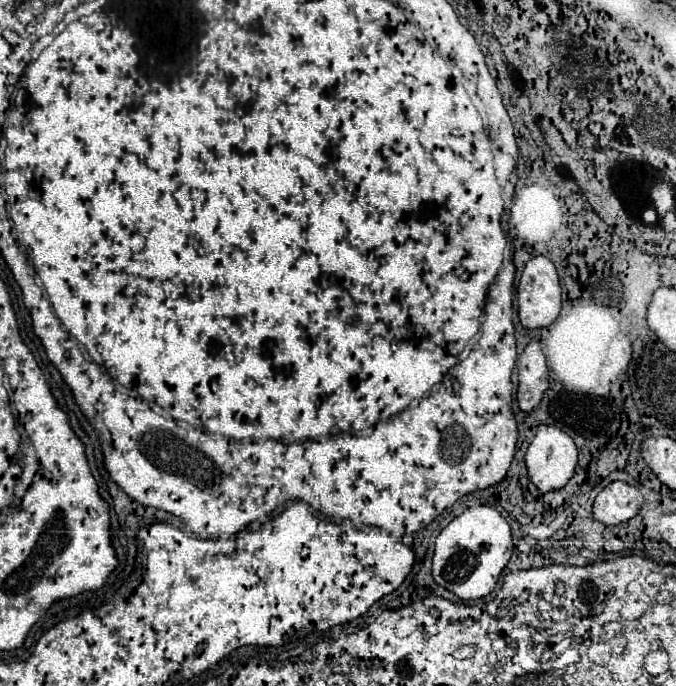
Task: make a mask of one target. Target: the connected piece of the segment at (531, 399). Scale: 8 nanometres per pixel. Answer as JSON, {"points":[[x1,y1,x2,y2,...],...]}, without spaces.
{"points":[[530,342,518,358,518,406,522,412,536,408,548,390,548,366,544,352]]}

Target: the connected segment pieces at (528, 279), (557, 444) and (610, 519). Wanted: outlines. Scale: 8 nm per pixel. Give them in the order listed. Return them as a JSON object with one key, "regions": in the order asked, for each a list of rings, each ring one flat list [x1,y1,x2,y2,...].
{"regions":[[[536,256,526,264,516,296,522,326,544,328,558,318,562,288,556,268,546,256]],[[538,426,534,440,530,442,530,446,526,450,526,466,528,466,530,482,534,482,540,492,564,488,566,482,574,474,576,462,578,462,576,444,564,430,560,430,556,426]],[[610,482,594,500,592,514,598,522,606,526,616,526,634,518,642,506,644,498,638,488,626,482]]]}

